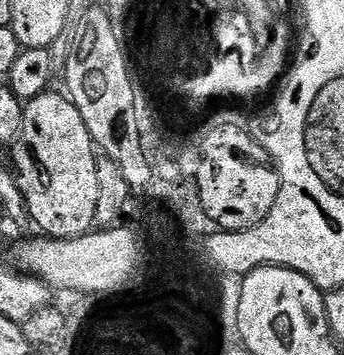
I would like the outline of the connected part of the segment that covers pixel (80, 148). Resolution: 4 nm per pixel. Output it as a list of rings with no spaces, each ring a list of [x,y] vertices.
[[[49,89],[23,104],[22,142],[32,150],[40,175],[17,174],[16,184],[22,189],[31,222],[36,222],[45,236],[74,239],[89,234],[97,226],[98,148],[69,96],[54,92]]]

